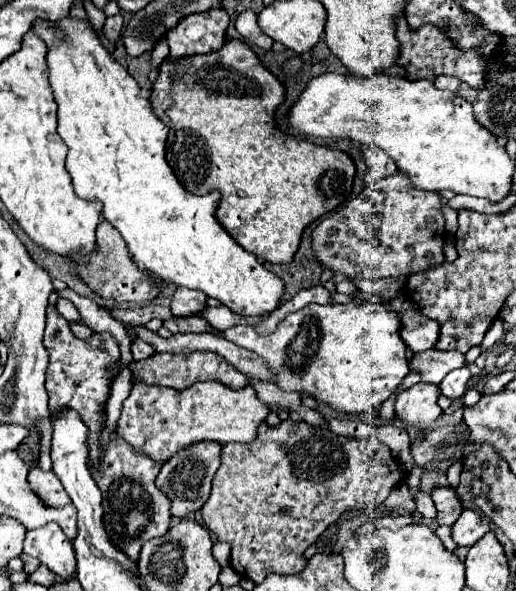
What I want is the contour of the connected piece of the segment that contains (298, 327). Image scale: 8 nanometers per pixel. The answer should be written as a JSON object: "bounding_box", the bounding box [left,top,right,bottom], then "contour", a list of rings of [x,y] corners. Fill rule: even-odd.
{"bounding_box":[223,304,409,414],"contour":[[[309,304],[299,312],[287,316],[273,334],[259,336],[253,326],[233,326],[223,336],[251,352],[257,352],[273,372],[277,372],[277,386],[287,392],[309,394],[317,402],[333,408],[341,414],[361,414],[373,406],[381,406],[393,392],[397,392],[401,380],[409,374],[407,346],[401,336],[401,320],[385,304]]]}

